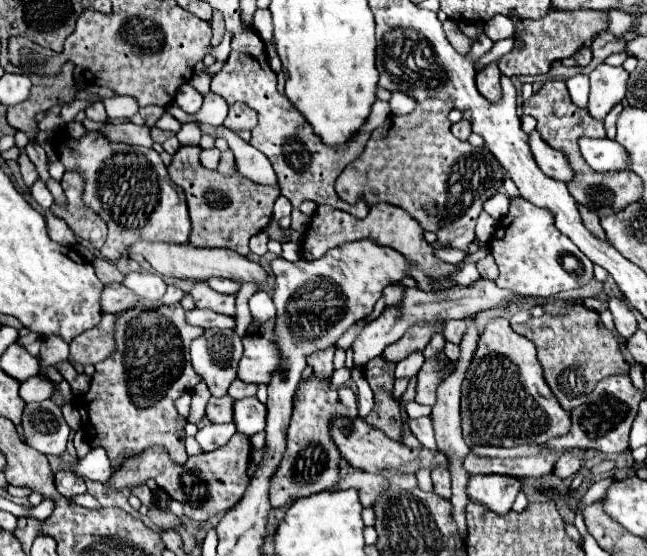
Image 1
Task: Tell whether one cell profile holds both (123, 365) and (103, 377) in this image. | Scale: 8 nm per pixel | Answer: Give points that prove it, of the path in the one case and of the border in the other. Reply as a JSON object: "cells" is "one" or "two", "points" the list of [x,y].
{"cells":"one","points":[[114,375]]}

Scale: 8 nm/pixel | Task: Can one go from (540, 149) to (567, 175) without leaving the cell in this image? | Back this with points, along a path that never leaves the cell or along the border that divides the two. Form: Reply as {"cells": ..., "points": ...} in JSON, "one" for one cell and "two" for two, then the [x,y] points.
{"cells":"one","points":[[554,162]]}

